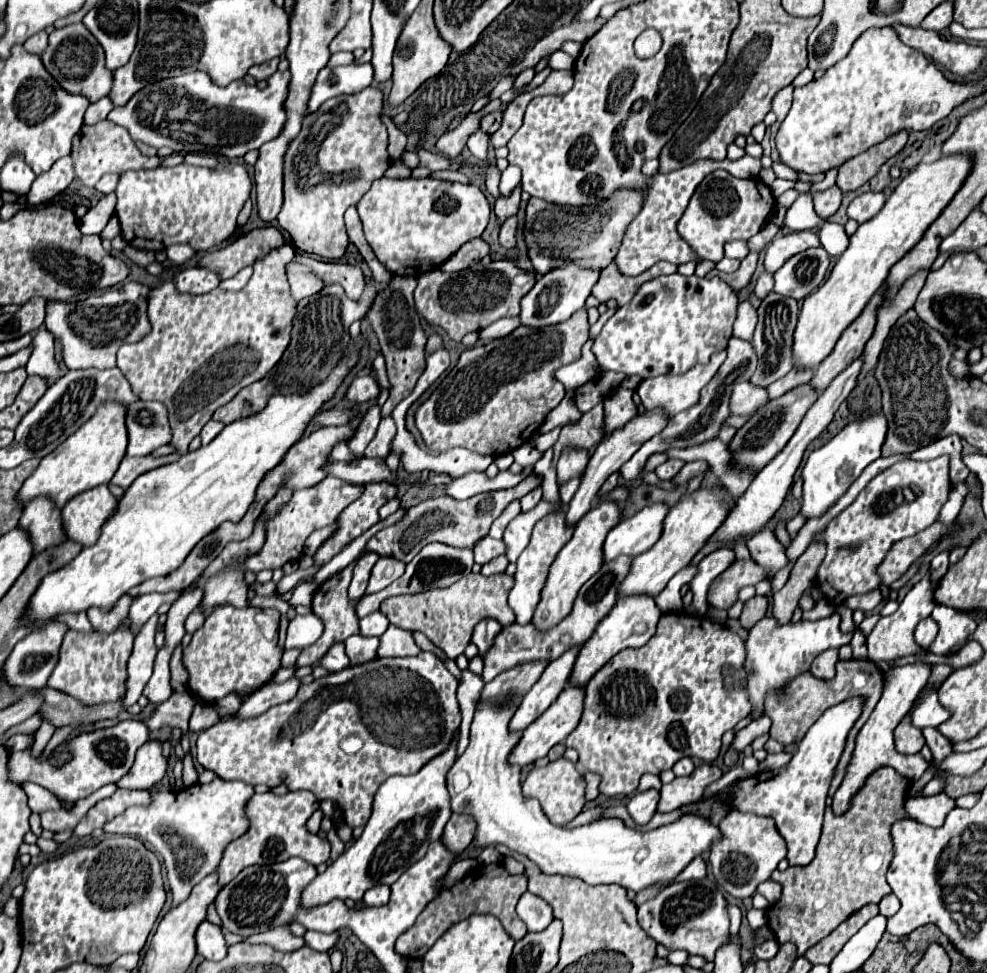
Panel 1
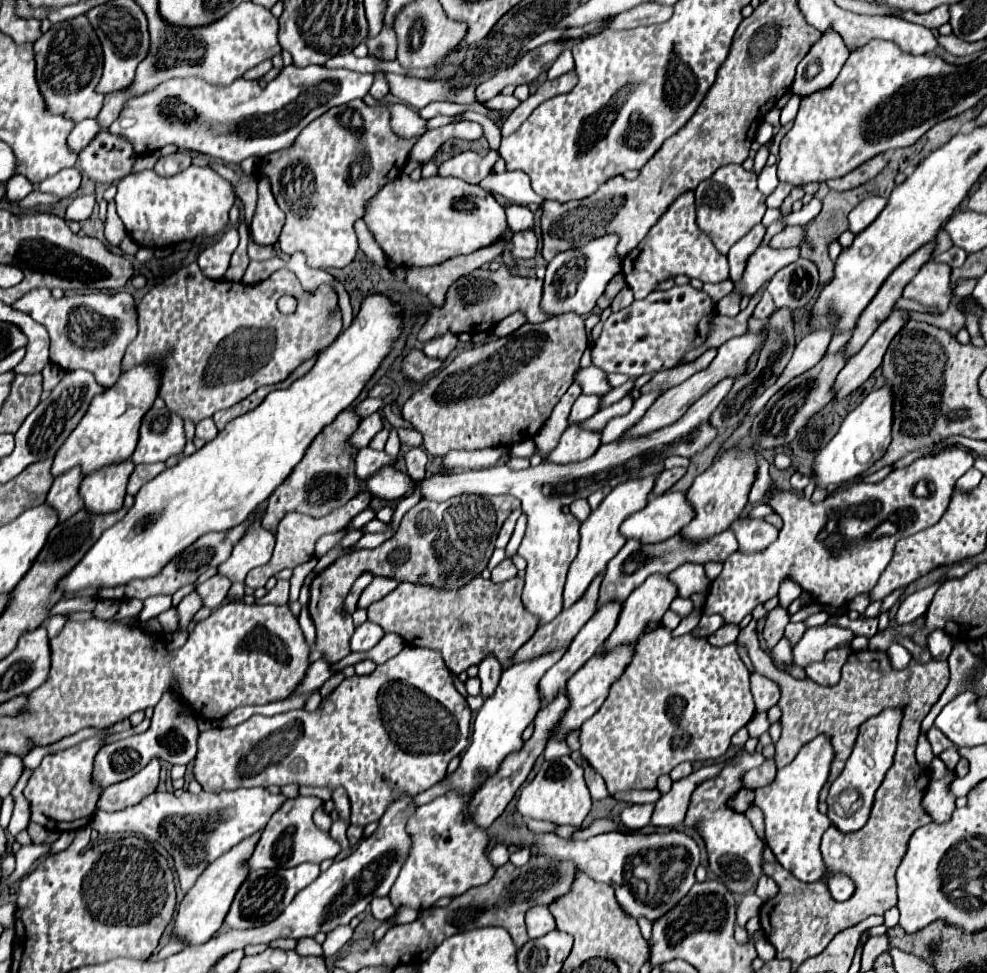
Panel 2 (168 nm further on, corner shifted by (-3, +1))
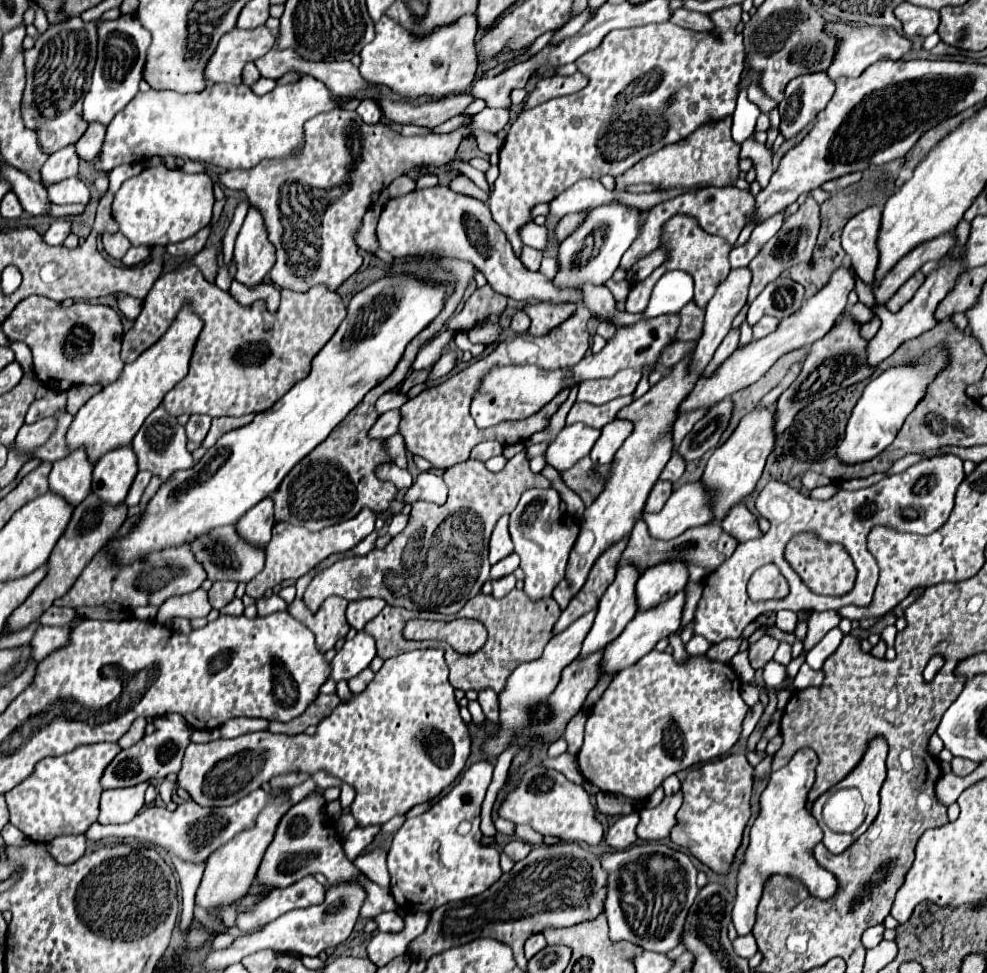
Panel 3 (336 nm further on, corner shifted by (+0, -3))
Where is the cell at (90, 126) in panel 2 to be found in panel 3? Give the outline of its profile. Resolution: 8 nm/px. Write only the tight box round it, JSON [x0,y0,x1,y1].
[41,145,79,185]

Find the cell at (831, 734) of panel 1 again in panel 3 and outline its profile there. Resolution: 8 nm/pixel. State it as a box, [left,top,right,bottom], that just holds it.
[733,749,837,935]

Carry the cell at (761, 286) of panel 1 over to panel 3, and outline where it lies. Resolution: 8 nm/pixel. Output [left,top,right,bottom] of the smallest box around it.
[753,317,779,339]

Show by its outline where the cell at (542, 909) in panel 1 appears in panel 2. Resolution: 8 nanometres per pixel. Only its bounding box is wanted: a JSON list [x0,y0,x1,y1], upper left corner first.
[526,907,556,937]

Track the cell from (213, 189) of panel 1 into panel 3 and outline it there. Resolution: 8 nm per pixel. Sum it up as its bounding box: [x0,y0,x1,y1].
[113,167,213,245]

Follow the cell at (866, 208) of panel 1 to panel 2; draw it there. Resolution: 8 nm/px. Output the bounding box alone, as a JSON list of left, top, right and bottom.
[848,197,886,235]

